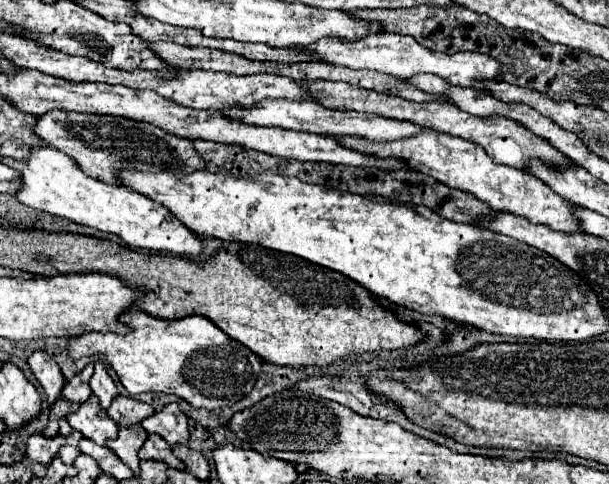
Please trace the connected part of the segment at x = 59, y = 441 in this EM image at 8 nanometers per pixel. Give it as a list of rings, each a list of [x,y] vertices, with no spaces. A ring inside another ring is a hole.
[[[43,433],[31,435],[27,439],[27,457],[35,463],[47,465],[57,455],[61,445],[65,445],[63,435],[55,435],[55,437],[45,437]]]

